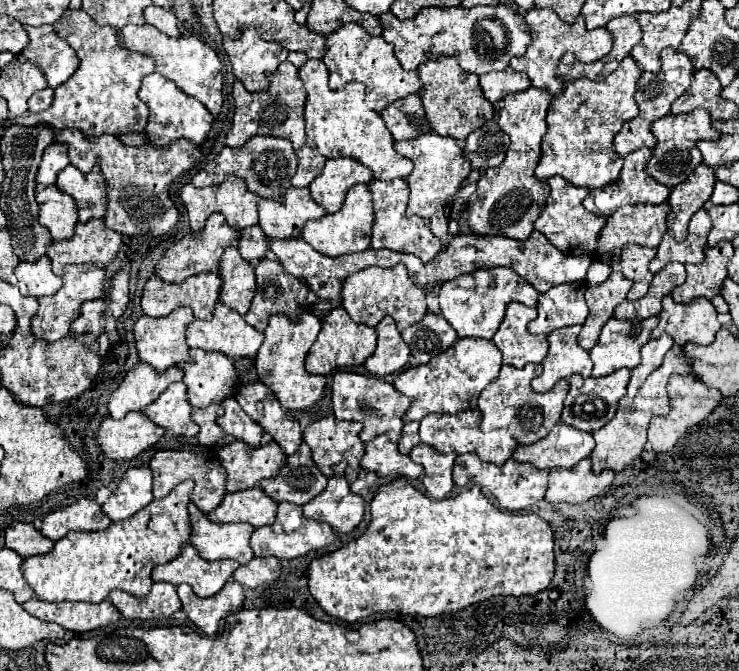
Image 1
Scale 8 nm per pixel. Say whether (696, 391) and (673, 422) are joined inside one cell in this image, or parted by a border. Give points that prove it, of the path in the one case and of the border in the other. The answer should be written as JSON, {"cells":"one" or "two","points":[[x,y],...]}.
{"cells":"one","points":[[675,424]]}

